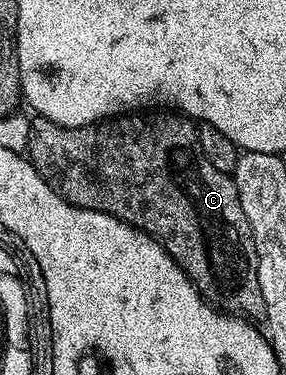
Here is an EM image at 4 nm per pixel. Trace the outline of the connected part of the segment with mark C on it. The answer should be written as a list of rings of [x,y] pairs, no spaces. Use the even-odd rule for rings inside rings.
[[[131,112],[105,122],[95,122],[92,126],[63,129],[54,138],[55,154],[50,147],[50,130],[52,123],[48,119],[33,119],[28,154],[44,167],[53,185],[60,188],[69,202],[97,207],[102,194],[106,194],[105,205],[113,213],[124,215],[125,221],[136,229],[153,234],[211,306],[235,316],[254,316],[250,314],[263,309],[262,295],[257,291],[258,257],[254,251],[254,237],[248,216],[244,216],[244,208],[240,208],[236,184],[231,175],[208,164],[191,119],[174,112]],[[93,178],[98,183],[86,190],[82,182],[90,182]]]

